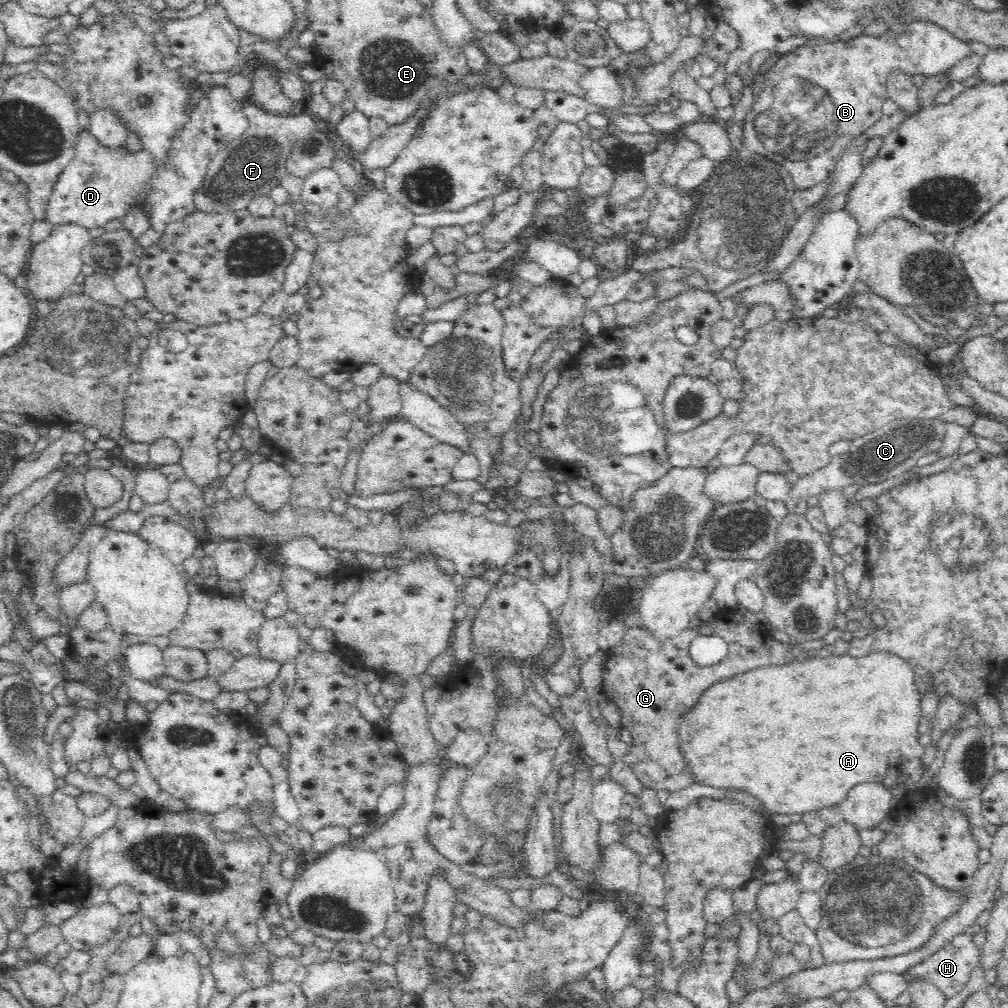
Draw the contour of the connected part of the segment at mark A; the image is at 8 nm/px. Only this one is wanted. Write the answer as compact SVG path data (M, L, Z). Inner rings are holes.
M878 652L856 660L850 656L832 654L826 658L809 658L805 660L795 659L788 664L759 667L740 676L732 676L722 682L709 684L700 694L694 706L679 716L676 722L676 737L678 737L679 755L685 762L689 771L689 778L694 784L710 786L726 792L746 792L754 796L762 804L767 814L801 814L818 812L821 808L838 805L844 800L844 792L852 788L852 784L858 784L860 780L880 780L886 786L907 786L910 778L918 776L918 772L924 766L925 747L919 744L918 726L922 718L920 700L917 698L917 690L913 686L912 668L903 659L888 653Z

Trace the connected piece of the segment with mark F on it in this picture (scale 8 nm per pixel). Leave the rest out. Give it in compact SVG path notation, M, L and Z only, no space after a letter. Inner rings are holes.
M246 103L243 112L248 120L248 128L208 162L206 176L194 192L195 212L226 214L246 209L251 200L265 196L271 189L278 187L278 180L281 181L285 176L283 168L295 141L306 138L310 132L326 129L326 126L315 118L296 111L275 115ZM277 169L280 169L281 173L277 174Z

